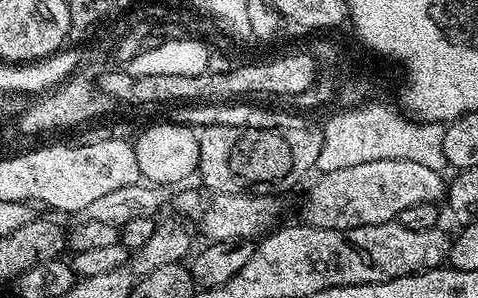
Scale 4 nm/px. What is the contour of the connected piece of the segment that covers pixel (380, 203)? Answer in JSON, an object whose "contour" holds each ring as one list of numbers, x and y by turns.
{"contour":[[372,161,321,173,314,184,305,223,317,228,363,228,397,221,400,210,420,202,438,202,444,196,443,173,408,161]]}

